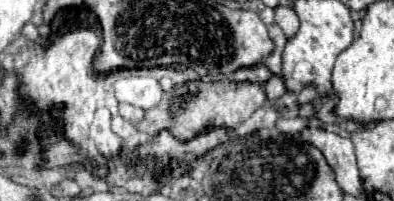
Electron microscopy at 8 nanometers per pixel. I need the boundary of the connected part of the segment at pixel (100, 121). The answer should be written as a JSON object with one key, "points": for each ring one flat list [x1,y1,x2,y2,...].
{"points":[[99,110,95,114,89,136,93,138,97,150,103,156,113,156,115,152,121,150,121,138,111,130,111,112,109,110]]}

